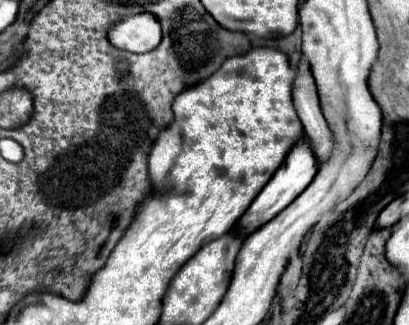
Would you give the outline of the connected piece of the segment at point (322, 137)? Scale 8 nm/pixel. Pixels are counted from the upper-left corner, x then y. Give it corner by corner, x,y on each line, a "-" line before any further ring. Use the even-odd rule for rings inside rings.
301,57
299,67
297,67
297,77
293,83
293,103
295,103
297,115
303,123
305,135
309,137
311,147
323,165
331,153
333,139
331,139
327,121
321,113
321,101
317,95
317,85
315,85
313,73
309,69
311,67
309,67
307,59

